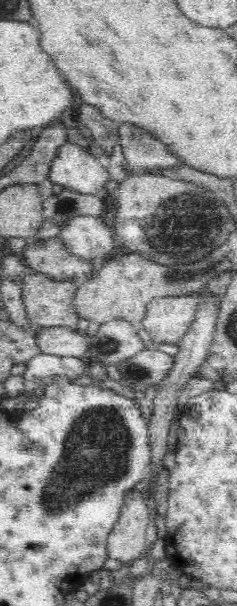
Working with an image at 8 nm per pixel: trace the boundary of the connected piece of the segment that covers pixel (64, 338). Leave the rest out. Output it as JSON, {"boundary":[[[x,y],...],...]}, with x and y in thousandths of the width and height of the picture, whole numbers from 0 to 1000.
{"boundary":[[[287,538],[181,541],[148,556],[173,583],[203,586],[338,591],[376,574],[367,553]]]}

